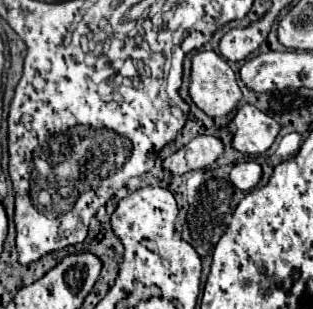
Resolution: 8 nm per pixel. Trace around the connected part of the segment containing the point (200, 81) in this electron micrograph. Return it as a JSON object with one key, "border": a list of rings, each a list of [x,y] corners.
{"border":[[[197,51],[193,55],[193,61],[191,61],[191,81],[189,81],[189,95],[193,99],[193,103],[209,117],[213,119],[219,119],[219,117],[225,117],[227,113],[231,113],[239,101],[241,101],[241,89],[237,85],[237,79],[235,79],[235,73],[233,69],[227,65],[227,61],[217,55],[215,51]]]}

